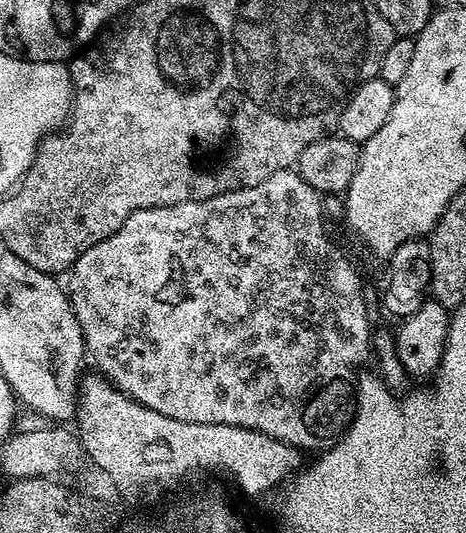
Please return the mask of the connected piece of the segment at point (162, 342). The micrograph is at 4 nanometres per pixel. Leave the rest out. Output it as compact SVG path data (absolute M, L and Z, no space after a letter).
M291 167L284 171L276 171L276 175L268 175L268 179L264 179L264 183L256 183L256 187L244 187L231 193L221 193L203 201L189 201L188 203L169 205L168 207L136 210L124 223L124 227L120 227L120 231L116 231L108 239L96 243L96 247L88 247L88 251L84 251L84 255L80 255L80 259L76 259L76 263L68 270L68 278L70 277L70 285L68 284L70 305L74 308L74 314L80 323L82 338L86 340L86 352L91 358L94 356L94 361L98 364L97 372L105 377L107 381L111 381L121 393L128 395L136 403L147 405L152 411L160 411L160 415L168 415L168 419L184 419L184 423L216 423L217 425L235 425L245 429L255 429L258 433L268 435L272 439L280 439L284 443L297 447L299 450L307 451L306 449L308 449L308 451L316 451L317 441L314 440L314 437L311 437L311 433L303 428L302 420L298 417L298 412L300 412L303 402L306 401L307 394L310 394L314 384L332 384L333 381L349 378L349 373L352 372L351 374L353 374L359 368L357 365L366 356L369 358L372 353L370 313L366 310L366 297L362 294L362 281L358 278L358 273L354 270L353 263L342 254L341 247L330 238L330 233L326 230L326 217L322 214L322 201L324 201L323 194L316 192L298 174L297 168Z

